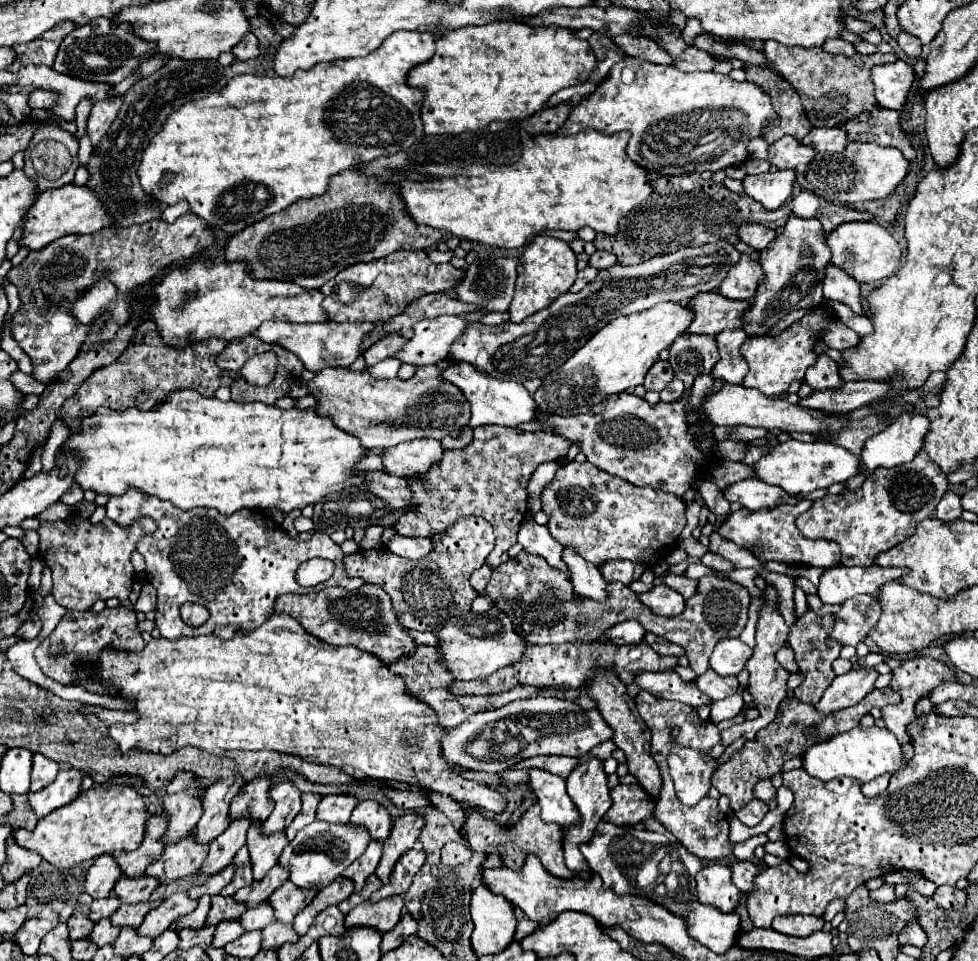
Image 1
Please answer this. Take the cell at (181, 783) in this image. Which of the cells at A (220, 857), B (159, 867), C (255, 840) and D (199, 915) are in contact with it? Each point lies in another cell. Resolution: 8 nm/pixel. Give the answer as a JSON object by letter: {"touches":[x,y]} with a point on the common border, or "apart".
{"A":"apart","B":{"touches":[180,841]},"C":"apart","D":"apart"}

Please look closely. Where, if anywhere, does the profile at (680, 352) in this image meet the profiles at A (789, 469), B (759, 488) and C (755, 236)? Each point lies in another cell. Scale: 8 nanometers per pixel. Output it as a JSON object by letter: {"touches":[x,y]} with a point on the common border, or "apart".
{"A":"apart","B":"apart","C":"apart"}

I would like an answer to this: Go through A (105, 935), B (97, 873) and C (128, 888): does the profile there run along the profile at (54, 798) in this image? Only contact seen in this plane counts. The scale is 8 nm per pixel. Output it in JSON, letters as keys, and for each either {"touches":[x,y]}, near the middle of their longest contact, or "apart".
{"A":"apart","B":"apart","C":"apart"}

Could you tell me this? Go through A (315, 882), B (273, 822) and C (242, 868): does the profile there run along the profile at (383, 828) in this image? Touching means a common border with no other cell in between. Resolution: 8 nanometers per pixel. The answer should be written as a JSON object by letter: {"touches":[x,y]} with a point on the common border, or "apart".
{"A":{"touches":[362,828]},"B":"apart","C":"apart"}

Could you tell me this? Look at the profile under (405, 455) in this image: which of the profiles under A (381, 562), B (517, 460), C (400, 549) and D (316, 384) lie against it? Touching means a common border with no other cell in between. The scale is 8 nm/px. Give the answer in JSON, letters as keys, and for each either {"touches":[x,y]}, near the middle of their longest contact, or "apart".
{"A":"apart","B":{"touches":[428,469]},"C":"apart","D":{"touches":[413,440]}}

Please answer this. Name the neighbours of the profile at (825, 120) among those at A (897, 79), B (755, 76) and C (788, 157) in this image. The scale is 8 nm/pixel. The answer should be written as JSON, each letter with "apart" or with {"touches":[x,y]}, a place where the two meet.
{"A":{"touches":[872,80]},"B":{"touches":[795,91]},"C":"apart"}

